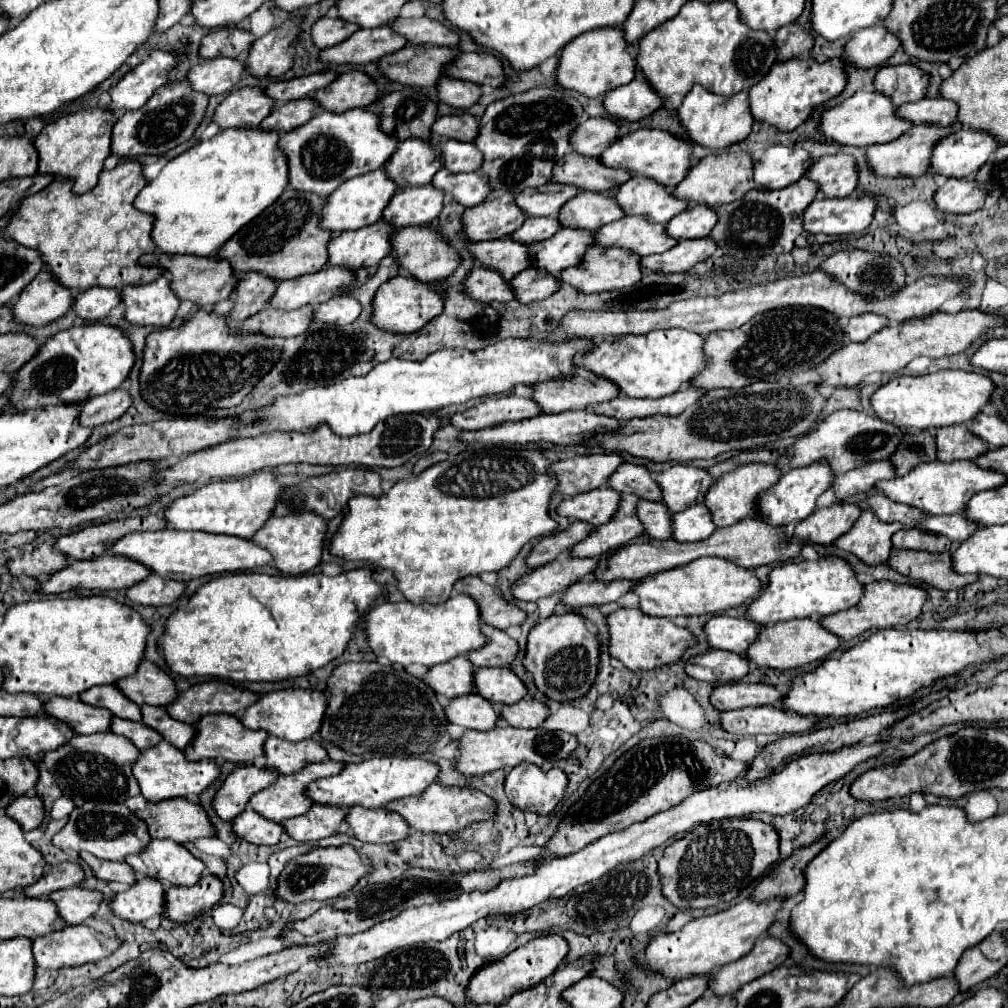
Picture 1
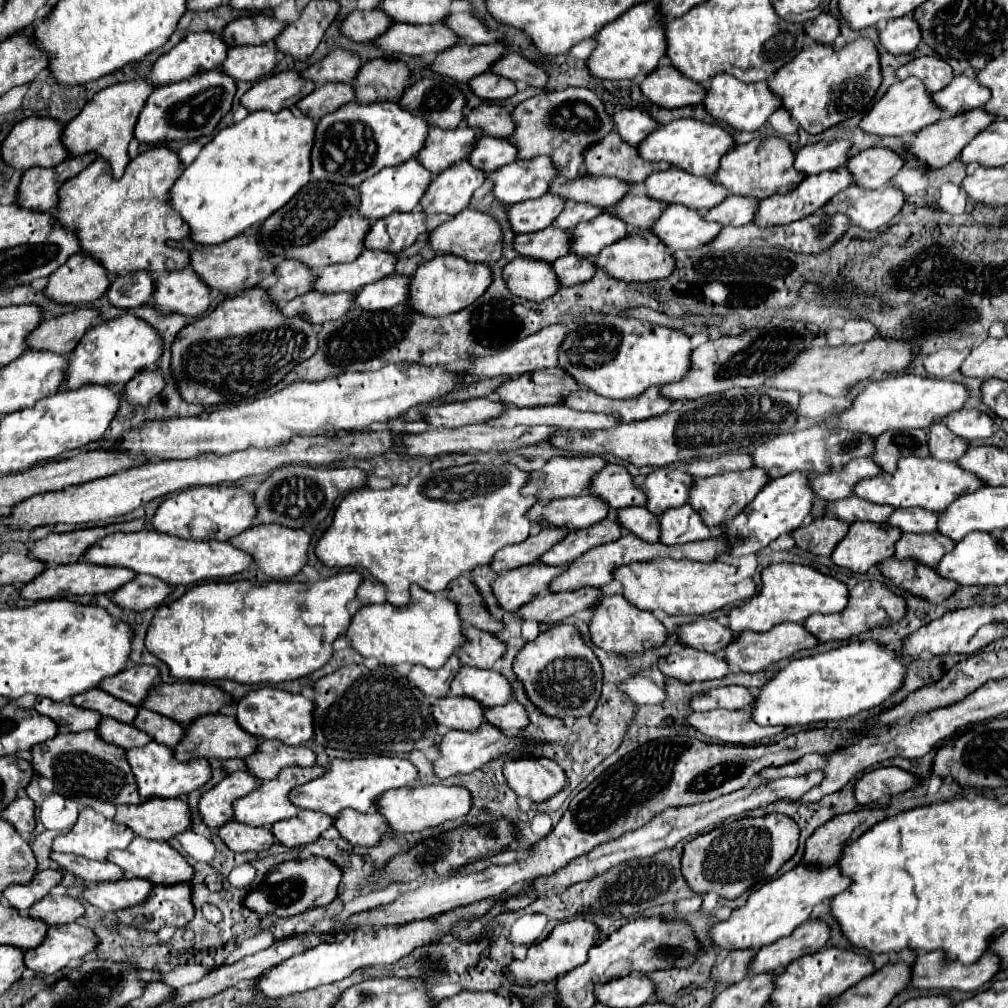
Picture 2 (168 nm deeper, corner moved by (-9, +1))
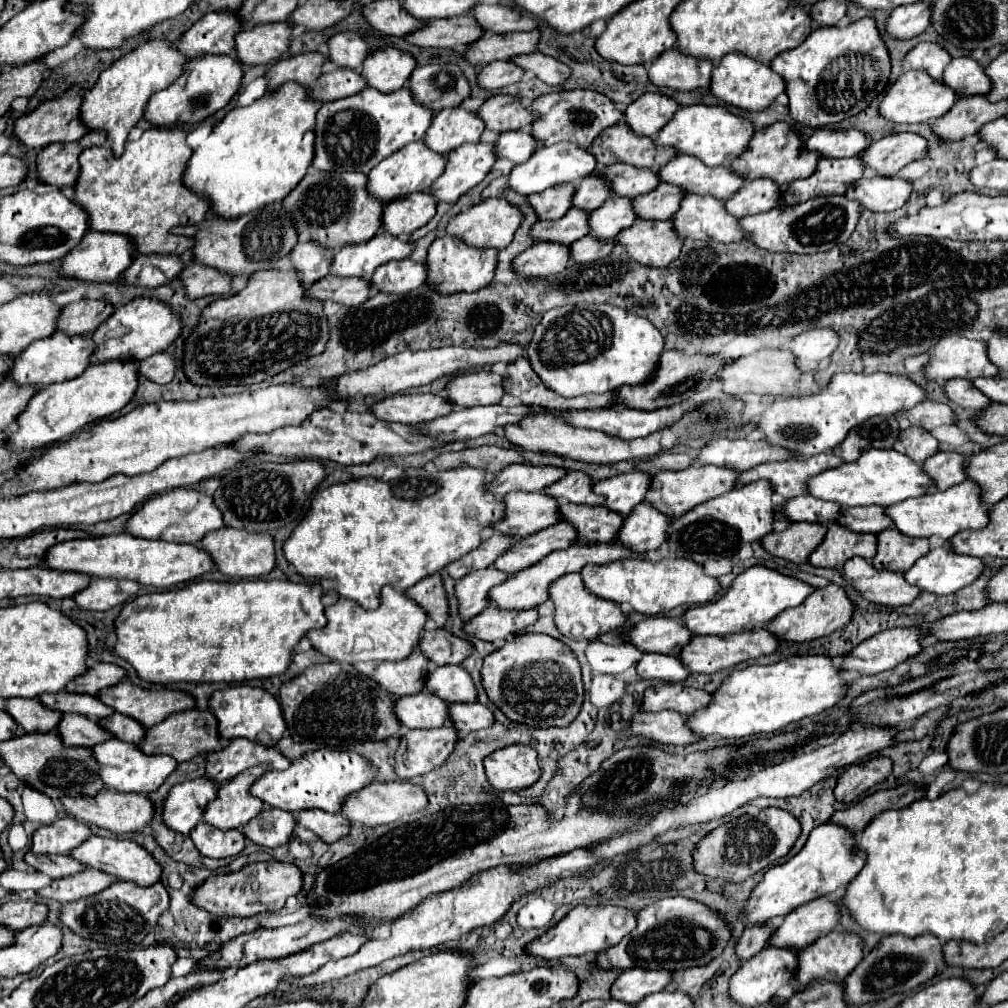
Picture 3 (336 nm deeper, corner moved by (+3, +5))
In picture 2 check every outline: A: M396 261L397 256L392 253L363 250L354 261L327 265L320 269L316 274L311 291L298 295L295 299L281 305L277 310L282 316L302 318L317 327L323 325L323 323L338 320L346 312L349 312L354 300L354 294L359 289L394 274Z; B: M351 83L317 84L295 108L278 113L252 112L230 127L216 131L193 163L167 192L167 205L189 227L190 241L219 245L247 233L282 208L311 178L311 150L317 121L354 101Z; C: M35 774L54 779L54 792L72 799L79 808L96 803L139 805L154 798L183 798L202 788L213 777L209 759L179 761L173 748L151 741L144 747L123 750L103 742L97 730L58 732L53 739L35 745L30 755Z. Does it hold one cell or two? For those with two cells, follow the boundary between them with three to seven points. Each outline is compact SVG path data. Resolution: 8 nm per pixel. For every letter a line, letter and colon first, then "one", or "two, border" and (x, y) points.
A: two, border (311, 289), (322, 293), (350, 292), (353, 294)
B: two, border (295, 107), (299, 112), (302, 112), (316, 122)
C: two, border (126, 750), (126, 760), (130, 765), (134, 782), (137, 785), (138, 797), (141, 800)

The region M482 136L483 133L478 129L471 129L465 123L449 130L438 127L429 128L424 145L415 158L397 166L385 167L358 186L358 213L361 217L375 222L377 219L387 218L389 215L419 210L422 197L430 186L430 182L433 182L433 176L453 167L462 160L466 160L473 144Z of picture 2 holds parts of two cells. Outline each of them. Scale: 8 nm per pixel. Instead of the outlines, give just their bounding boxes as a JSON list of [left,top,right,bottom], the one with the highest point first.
[[415,123,483,176],[358,158,433,222]]

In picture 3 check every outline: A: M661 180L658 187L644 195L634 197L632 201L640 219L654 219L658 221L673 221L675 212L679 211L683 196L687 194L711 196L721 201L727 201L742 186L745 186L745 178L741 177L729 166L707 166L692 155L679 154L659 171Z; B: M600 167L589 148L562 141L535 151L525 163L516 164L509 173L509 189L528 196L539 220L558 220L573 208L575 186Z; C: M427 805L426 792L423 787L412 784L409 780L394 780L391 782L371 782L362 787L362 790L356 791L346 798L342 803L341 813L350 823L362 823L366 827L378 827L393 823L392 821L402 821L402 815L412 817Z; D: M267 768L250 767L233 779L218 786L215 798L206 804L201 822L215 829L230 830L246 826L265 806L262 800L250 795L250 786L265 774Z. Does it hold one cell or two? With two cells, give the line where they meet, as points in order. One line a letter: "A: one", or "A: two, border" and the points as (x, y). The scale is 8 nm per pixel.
A: two, border (661, 182), (670, 182), (679, 186), (687, 193)
B: two, border (575, 185), (563, 182), (528, 196)
C: one
D: one

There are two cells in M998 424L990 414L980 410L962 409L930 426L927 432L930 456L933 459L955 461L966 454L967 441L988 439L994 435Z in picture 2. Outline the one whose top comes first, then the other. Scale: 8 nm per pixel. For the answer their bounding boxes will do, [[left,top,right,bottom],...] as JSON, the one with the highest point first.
[[945,408,998,442],[927,420,970,462]]

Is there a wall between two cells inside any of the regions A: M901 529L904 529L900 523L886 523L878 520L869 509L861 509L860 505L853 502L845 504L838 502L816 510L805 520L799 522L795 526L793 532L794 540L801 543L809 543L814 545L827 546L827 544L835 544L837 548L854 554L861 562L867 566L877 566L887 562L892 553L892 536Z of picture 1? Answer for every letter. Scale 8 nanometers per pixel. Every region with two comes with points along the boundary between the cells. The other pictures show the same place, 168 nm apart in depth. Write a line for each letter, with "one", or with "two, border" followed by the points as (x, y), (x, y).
A: two, border (862, 509), (850, 528), (832, 543)

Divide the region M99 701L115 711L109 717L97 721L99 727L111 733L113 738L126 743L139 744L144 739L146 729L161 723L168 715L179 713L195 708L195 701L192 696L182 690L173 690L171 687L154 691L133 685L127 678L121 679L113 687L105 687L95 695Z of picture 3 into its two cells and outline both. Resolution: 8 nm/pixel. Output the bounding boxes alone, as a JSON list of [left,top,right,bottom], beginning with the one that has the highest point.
[[95,678,195,729],[97,712,146,744]]

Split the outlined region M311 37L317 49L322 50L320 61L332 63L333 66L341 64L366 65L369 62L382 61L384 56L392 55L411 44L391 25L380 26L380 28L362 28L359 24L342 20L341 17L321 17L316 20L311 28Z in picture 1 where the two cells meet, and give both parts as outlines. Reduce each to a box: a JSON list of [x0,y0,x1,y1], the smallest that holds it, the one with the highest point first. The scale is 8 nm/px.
[[311,17,359,50],[320,25,410,65]]

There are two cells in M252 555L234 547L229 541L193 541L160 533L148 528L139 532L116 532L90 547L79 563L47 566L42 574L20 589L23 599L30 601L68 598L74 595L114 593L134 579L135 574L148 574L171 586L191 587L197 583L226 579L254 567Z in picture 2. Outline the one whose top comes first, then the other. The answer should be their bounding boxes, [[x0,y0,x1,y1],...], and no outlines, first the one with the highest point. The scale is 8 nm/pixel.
[[83,528,254,587],[20,561,135,601]]

